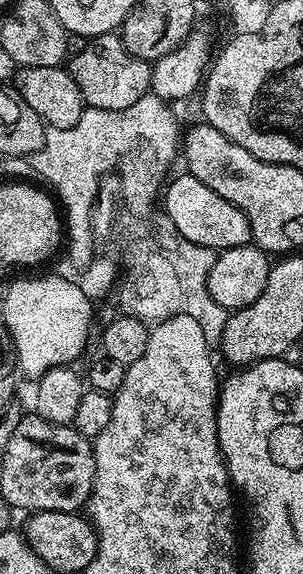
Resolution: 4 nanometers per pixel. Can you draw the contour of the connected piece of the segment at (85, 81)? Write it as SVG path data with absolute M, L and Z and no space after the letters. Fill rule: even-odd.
M116 35L97 37L85 44L82 53L71 57L66 68L89 110L107 111L130 107L139 97L149 92L152 79L151 64L141 61L139 57L131 57Z

